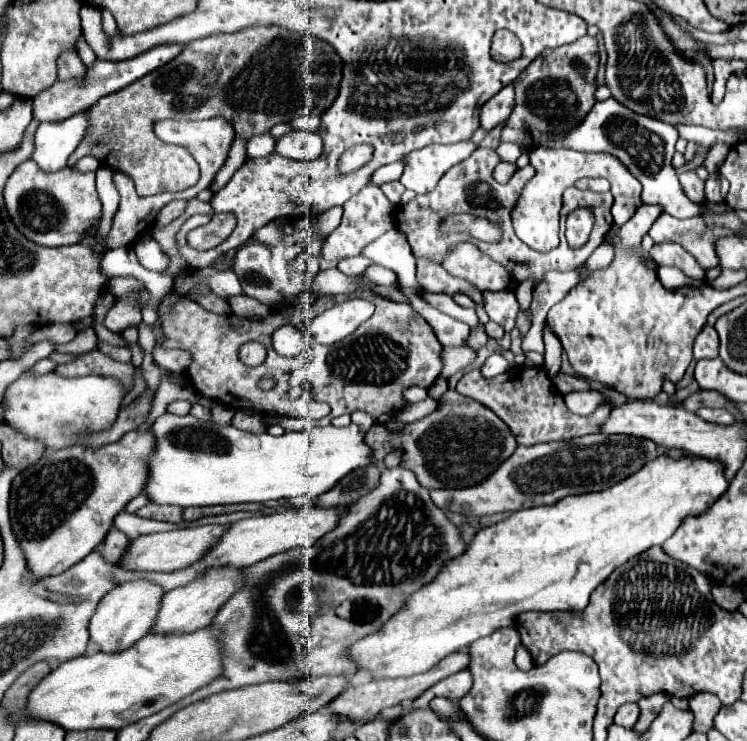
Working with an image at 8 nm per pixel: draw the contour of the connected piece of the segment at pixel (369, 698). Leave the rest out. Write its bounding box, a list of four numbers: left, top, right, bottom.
[330,652,470,722]

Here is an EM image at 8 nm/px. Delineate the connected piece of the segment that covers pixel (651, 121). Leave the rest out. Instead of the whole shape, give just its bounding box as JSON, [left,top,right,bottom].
[542,98,702,218]

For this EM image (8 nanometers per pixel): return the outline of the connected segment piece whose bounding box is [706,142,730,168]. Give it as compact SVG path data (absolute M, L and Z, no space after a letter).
M722 142L714 144L714 146L710 148L710 154L708 154L708 158L706 158L706 164L708 164L708 160L716 160L716 162L714 162L714 168L718 168L718 166L722 164L722 160L726 158L728 150L730 150L728 144L722 144Z

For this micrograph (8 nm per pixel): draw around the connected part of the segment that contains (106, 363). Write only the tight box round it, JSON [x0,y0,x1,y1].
[56,350,134,390]

